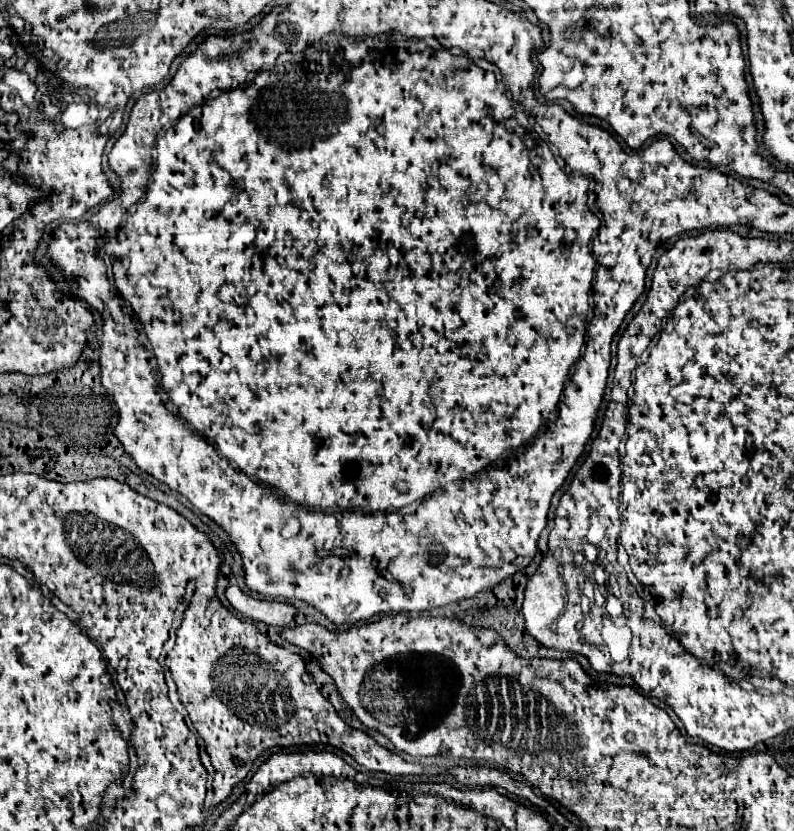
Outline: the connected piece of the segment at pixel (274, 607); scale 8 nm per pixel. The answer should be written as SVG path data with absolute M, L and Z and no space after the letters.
M231 585L227 591L227 601L245 617L253 619L253 621L263 621L267 625L289 625L295 615L297 609L293 605L287 603L275 603L275 601L265 601L265 599L255 599L247 593L243 593L237 585Z

